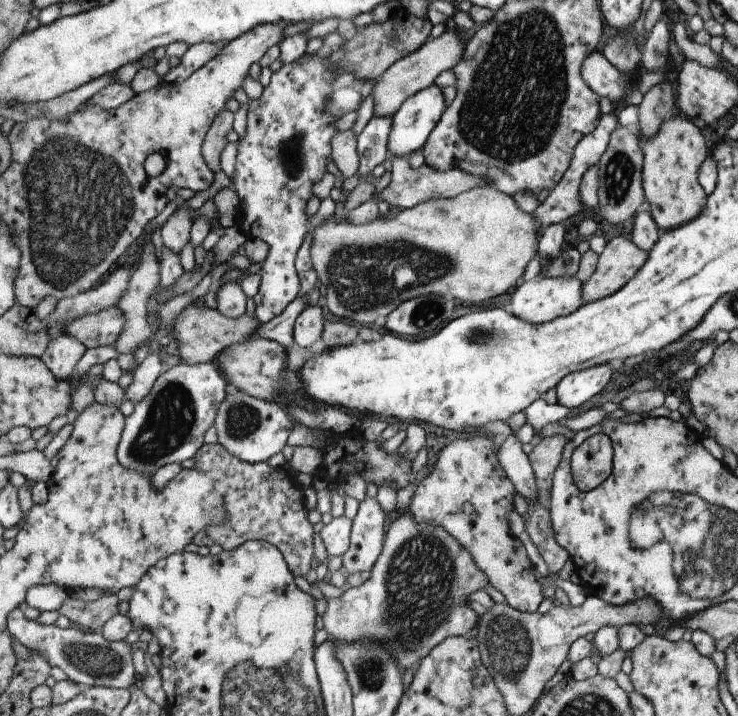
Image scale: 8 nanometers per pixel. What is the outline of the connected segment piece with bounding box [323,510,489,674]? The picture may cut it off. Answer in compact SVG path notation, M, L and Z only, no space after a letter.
M409 510L391 524L385 540L385 550L379 562L371 570L367 584L351 588L341 598L327 600L327 610L323 614L323 628L327 634L339 642L377 642L387 644L387 652L397 660L401 674L407 668L415 668L423 658L429 656L445 638L463 638L479 624L479 614L469 606L469 596L483 590L489 584L487 576L475 566L471 554L441 526L419 524Z

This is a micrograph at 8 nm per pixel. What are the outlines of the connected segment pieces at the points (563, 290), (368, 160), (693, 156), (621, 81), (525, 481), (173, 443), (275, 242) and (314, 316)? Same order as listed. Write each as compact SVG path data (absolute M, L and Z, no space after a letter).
M569 276L569 278L545 278L545 280L539 280L539 278L533 278L531 282L525 282L521 286L517 286L513 292L511 292L511 298L509 298L509 312L525 322L531 322L531 324L547 324L555 318L565 318L569 314L573 314L575 310L579 310L585 300L583 300L583 282L577 280L575 276Z
M373 116L371 122L357 138L357 154L359 154L359 180L365 178L387 158L391 158L389 140L393 132L393 118L395 116Z
M673 116L659 126L655 136L647 138L637 134L637 138L639 138L637 144L641 146L643 152L641 182L645 194L645 210L651 212L655 224L663 230L673 230L697 218L707 198L697 182L697 174L705 158L709 158L709 152L705 148L703 136L697 130L697 126L693 126L683 116Z
M591 52L583 58L581 76L593 92L609 98L615 108L621 106L627 90L625 76L615 66L611 66L601 52Z
M515 436L509 438L499 438L499 464L505 470L509 482L515 486L517 494L527 498L527 502L533 502L537 498L537 482L533 468L529 464L527 454L521 452L521 442Z
M179 364L157 380L149 398L145 398L127 418L125 436L119 446L119 460L123 466L147 474L171 462L185 462L195 458L205 446L205 434L215 426L219 410L227 398L225 372L215 364Z
M305 54L293 64L283 64L283 68L271 76L271 84L263 88L261 98L249 100L247 132L237 148L237 164L231 182L241 198L241 224L247 228L251 238L265 240L271 246L269 258L261 266L257 266L257 270L261 272L261 286L257 296L253 298L257 306L255 314L263 324L279 318L301 292L295 260L299 248L305 242L305 236L311 234L307 204L311 196L315 196L315 186L329 174L327 168L333 160L333 138L337 136L335 122L339 118L335 114L329 114L327 106L333 98L333 80L347 74L347 70L335 70L335 64L327 66L325 58L327 56L321 54Z
M313 300L295 324L295 342L301 348L311 348L315 342L323 340L323 332L325 332L323 308Z

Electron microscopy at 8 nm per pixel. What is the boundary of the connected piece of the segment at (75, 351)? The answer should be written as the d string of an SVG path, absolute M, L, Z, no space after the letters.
M65 334L49 344L49 350L43 354L41 360L49 366L49 370L53 370L59 380L69 380L75 366L85 358L87 350L89 348L85 346L85 342Z

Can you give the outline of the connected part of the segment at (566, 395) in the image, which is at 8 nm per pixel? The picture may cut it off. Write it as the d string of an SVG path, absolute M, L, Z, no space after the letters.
M609 364L605 366L597 366L597 368L589 368L589 370L581 370L581 372L573 372L569 376L565 376L557 386L557 404L571 408L581 406L585 400L589 400L591 396L595 396L597 392L601 392L605 388L605 384L611 378L611 368Z

